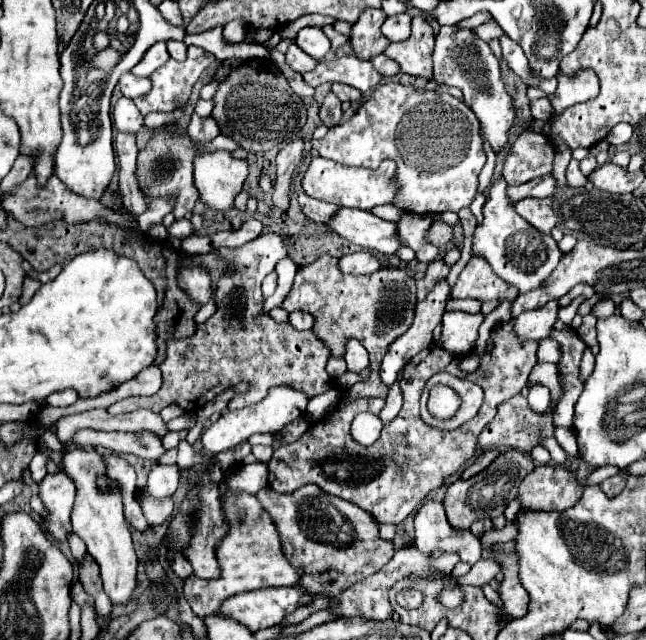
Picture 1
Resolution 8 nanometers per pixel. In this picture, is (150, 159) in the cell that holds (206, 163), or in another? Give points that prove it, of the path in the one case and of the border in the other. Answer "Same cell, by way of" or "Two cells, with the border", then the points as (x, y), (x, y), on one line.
Two cells, with the border (199, 198), (199, 192), (194, 183), (193, 157), (200, 152), (208, 153), (218, 150), (229, 150), (232, 153)

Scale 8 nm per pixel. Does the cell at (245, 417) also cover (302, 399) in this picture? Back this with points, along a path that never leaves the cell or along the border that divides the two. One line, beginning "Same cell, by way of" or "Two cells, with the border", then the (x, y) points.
Same cell, by way of (273, 407)

